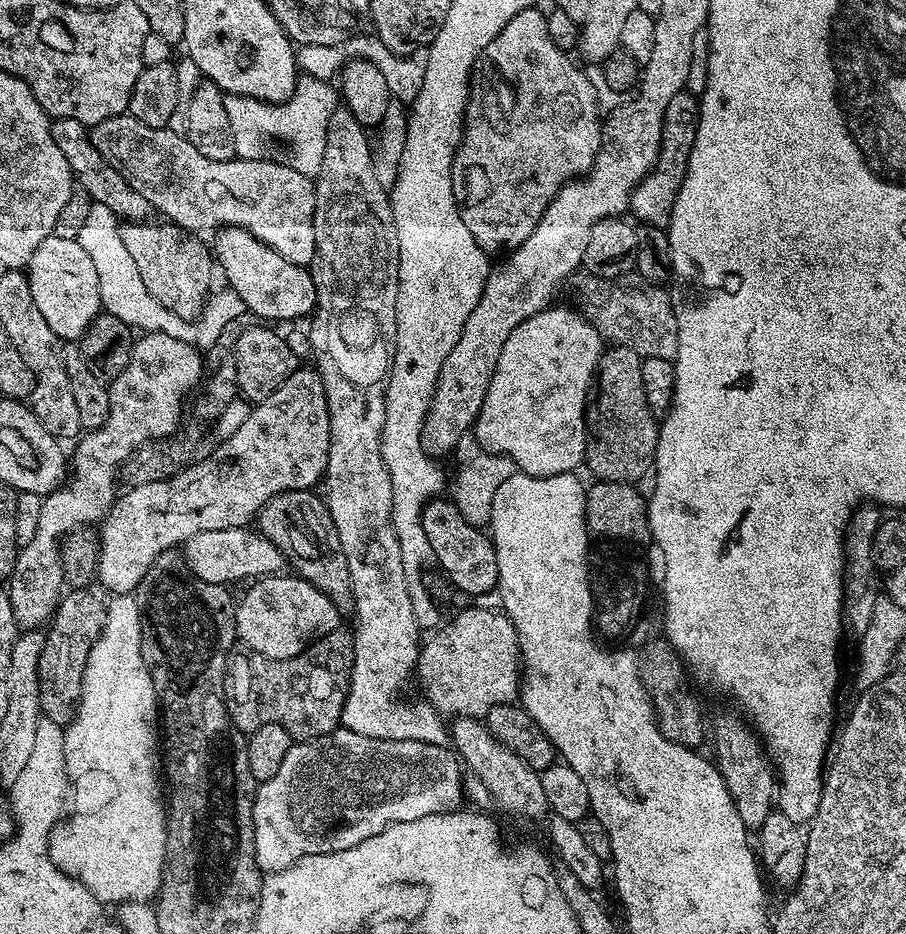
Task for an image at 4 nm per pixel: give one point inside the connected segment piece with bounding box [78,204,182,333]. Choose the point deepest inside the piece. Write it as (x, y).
(122, 293)

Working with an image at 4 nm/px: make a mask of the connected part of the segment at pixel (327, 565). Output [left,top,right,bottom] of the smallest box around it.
[258,491,353,614]

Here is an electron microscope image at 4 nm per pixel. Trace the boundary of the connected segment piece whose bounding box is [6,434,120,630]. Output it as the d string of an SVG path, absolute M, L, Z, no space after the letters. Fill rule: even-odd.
M84 434L79 437L76 447L76 456L78 464L76 466L75 478L72 477L65 483L61 484L55 491L48 493L42 498L42 511L38 516L38 529L34 534L34 538L30 543L23 545L17 553L14 570L7 579L6 591L8 601L11 604L11 612L14 614L16 625L22 630L36 630L43 627L55 613L56 605L64 588L64 571L61 570L60 562L60 543L75 528L87 527L98 524L103 520L109 510L112 509L118 498L116 492L116 482L114 480L117 472L115 469L119 467L116 460L96 460L96 456L92 456L92 448L88 448L88 435Z

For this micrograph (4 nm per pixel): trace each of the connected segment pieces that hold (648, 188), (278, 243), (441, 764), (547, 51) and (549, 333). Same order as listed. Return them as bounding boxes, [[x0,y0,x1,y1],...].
[[628,90,700,229],[91,115,316,266],[252,730,466,873],[452,6,602,254],[474,306,602,476]]

